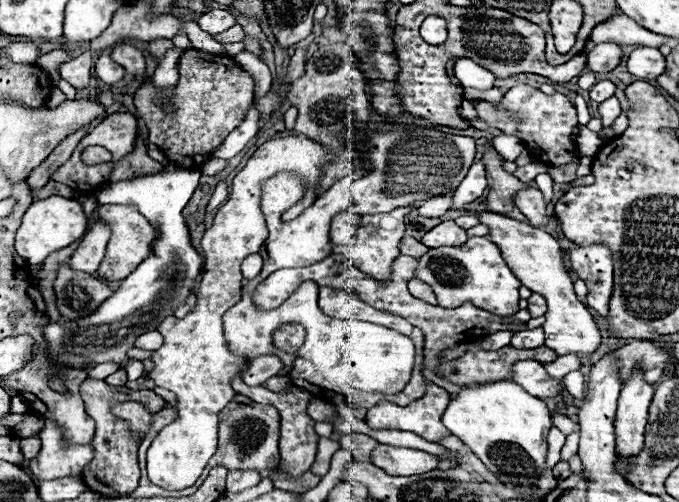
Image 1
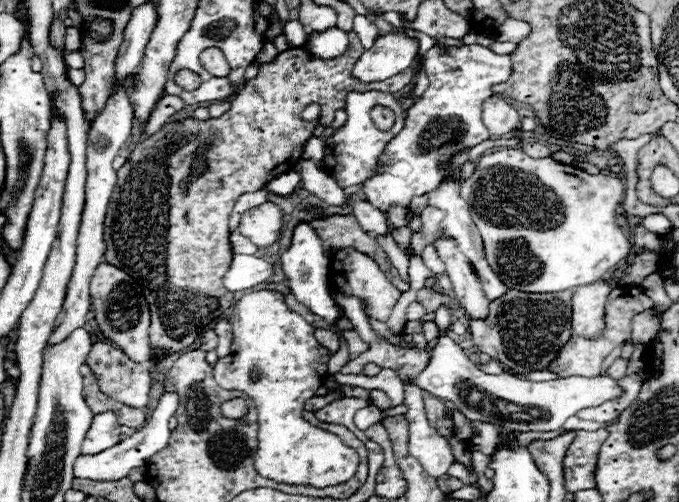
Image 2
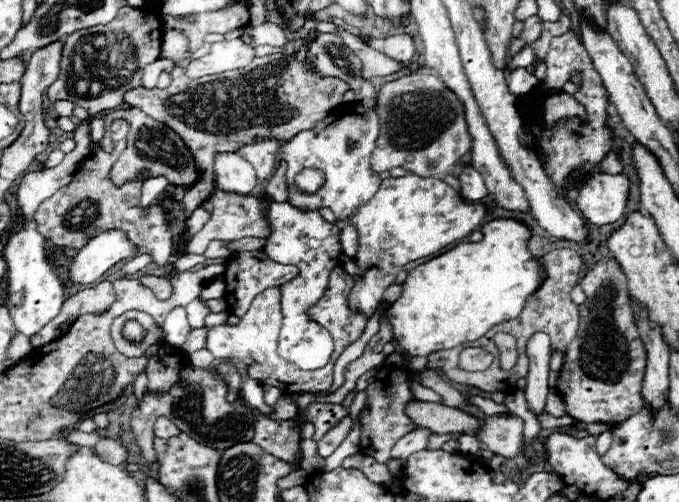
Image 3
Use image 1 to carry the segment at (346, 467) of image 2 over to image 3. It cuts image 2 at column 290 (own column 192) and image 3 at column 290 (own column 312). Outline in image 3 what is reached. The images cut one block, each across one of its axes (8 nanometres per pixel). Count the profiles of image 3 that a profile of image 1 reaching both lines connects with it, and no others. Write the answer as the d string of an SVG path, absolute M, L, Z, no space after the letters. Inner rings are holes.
M354 104L346 108L340 114L342 108L336 108L326 120L320 120L314 128L300 132L294 136L294 140L282 144L280 148L280 160L286 160L286 180L288 180L288 202L296 208L330 208L338 220L346 220L352 216L354 208L360 204L366 204L378 188L380 188L380 176L370 168L370 154L376 148L376 140L380 134L380 120L376 110L366 110L360 104ZM348 140L358 142L358 148L348 150ZM304 168L316 168L324 174L324 184L314 194L304 194L294 184L294 176L300 174Z

